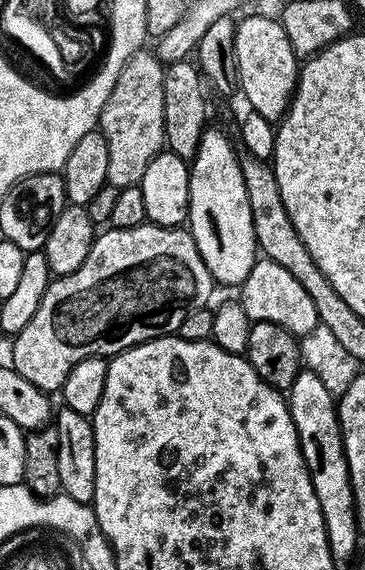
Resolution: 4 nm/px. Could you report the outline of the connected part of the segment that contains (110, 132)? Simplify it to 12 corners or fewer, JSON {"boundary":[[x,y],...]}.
{"boundary":[[135,52],[98,131],[110,146],[106,178],[139,184],[165,151],[164,69]]}

